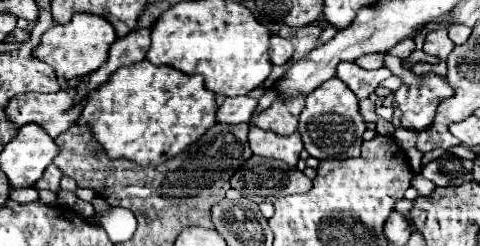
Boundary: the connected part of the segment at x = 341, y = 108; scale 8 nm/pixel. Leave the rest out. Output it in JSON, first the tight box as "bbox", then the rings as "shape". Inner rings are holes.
{"bbox":[298,77,366,159],"shape":[[[338,77],[326,81],[316,91],[306,97],[306,105],[300,113],[298,131],[304,141],[304,149],[316,159],[348,159],[360,157],[362,135],[366,131],[366,121],[360,115],[358,99]]]}

